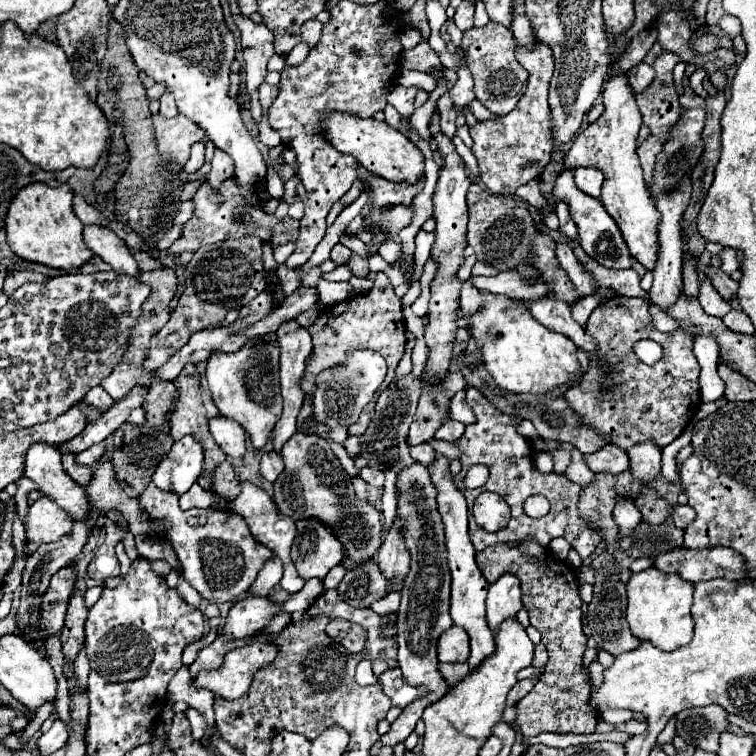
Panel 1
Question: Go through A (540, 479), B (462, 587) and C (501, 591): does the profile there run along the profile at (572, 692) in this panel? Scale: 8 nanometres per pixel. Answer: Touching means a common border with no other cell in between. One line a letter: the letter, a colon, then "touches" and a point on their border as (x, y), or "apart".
A: touches (514, 542)
B: touches (480, 569)
C: touches (517, 581)

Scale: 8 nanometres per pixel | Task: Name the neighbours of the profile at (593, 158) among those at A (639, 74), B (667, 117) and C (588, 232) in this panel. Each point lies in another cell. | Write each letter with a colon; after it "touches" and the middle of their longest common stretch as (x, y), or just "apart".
A: touches (628, 82)
B: touches (637, 107)
C: touches (617, 225)

